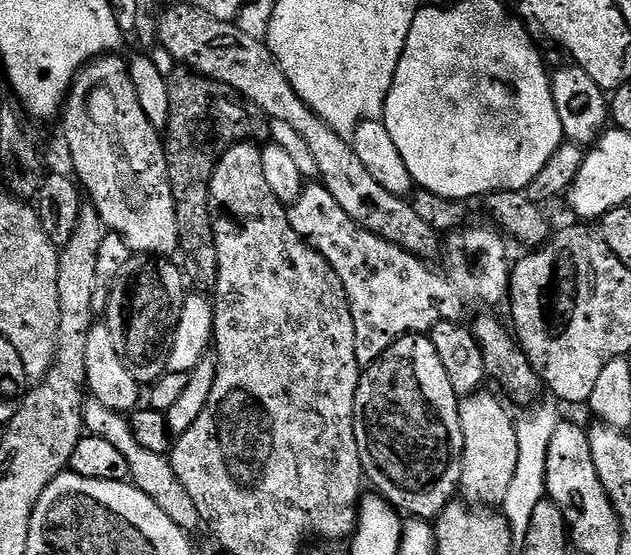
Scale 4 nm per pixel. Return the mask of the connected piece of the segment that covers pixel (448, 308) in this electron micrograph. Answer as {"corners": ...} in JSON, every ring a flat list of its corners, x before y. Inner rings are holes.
{"corners":[[308,182,297,201,287,207,289,225,293,225,296,233,307,240,308,245,317,253,321,253,325,261,329,261,329,265,333,265,337,277,341,277,341,285,345,285,345,293,353,313,360,368,366,369,373,361,377,361,381,353,385,353,385,349,389,349,402,335,427,333,438,323,462,320,463,310,470,299,484,299,487,303,495,303,502,295,504,298,508,294,512,264,507,263,507,247,503,244,504,238,498,230,490,226,468,226,467,255,471,258,471,267,467,264,466,257,455,251,451,255,451,272,448,275,438,275,437,272,430,271,427,268,430,266,416,255,410,255,405,249,369,233,363,227,358,227,349,217,349,213,345,213,345,209,337,205,337,197,333,197,333,193,329,193,329,189,323,186,322,182,314,182]]}

